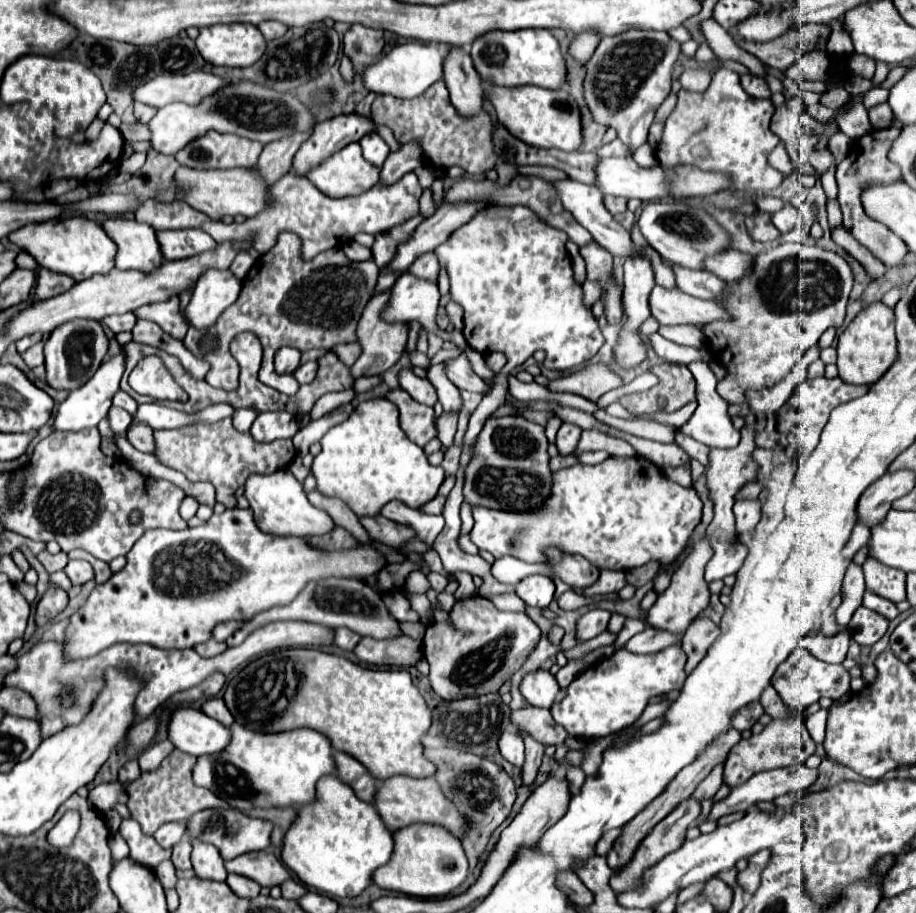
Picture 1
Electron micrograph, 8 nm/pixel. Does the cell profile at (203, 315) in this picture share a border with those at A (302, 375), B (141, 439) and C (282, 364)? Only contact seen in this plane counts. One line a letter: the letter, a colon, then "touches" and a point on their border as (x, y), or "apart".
A: apart
B: apart
C: apart

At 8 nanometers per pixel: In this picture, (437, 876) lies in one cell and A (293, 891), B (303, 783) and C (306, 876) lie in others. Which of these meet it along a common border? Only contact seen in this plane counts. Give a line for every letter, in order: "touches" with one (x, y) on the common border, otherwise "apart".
A: apart
B: apart
C: touches (387, 861)

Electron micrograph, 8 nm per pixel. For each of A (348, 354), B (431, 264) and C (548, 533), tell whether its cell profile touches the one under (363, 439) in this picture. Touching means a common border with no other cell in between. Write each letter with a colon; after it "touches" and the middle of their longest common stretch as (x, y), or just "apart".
A: apart
B: apart
C: apart

